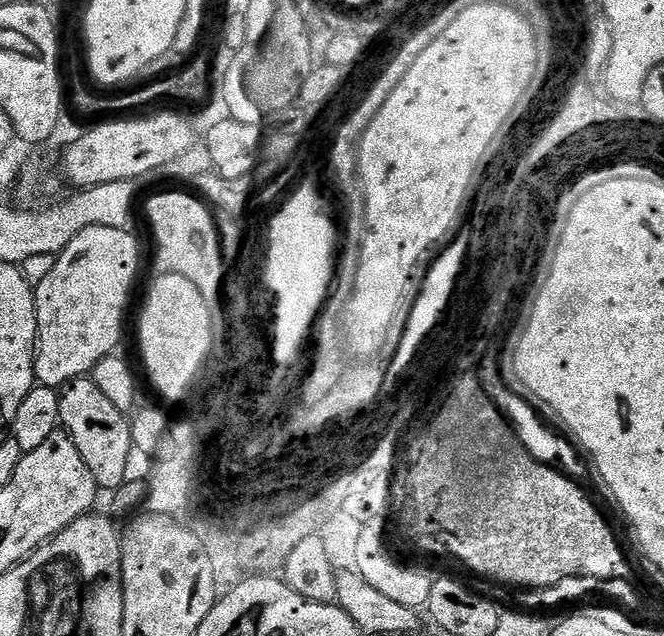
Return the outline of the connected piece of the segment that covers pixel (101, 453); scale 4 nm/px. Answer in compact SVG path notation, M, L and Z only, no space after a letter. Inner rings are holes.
M91 378L73 380L59 393L60 422L63 431L78 446L78 454L82 454L82 462L90 466L90 474L94 474L97 485L101 489L115 490L124 484L126 478L127 459L134 449L132 443L132 426L129 417L98 386Z

